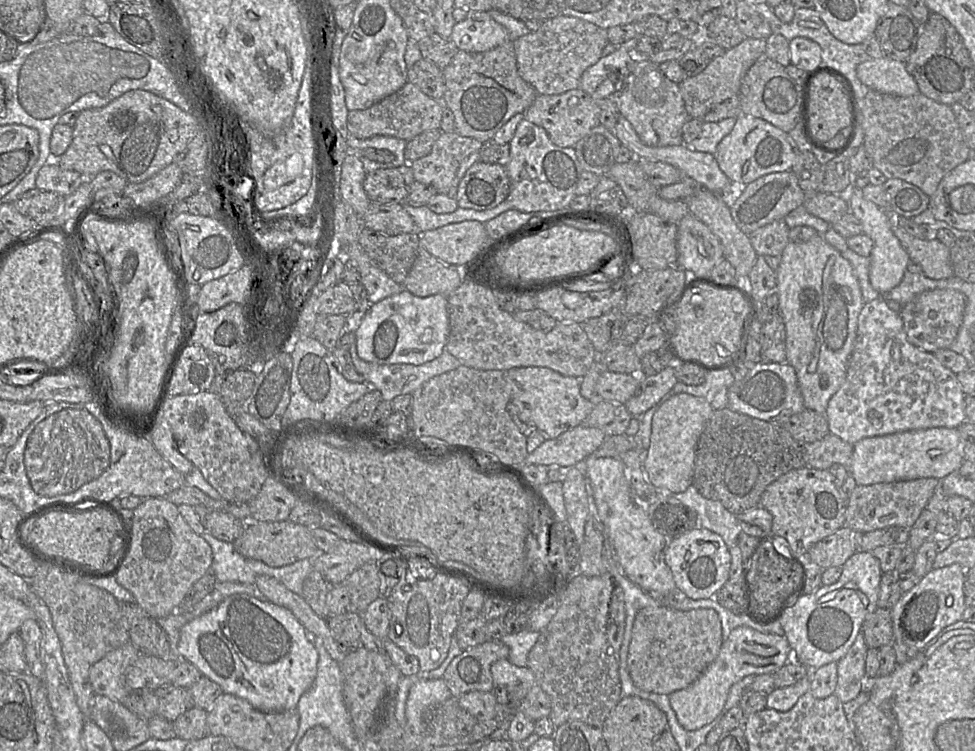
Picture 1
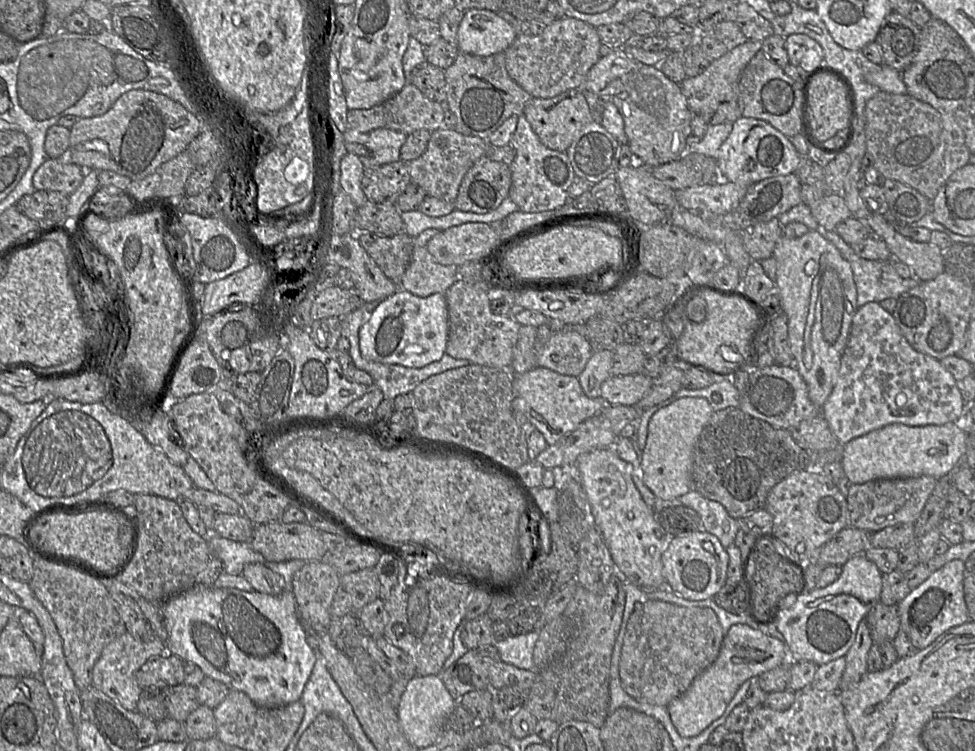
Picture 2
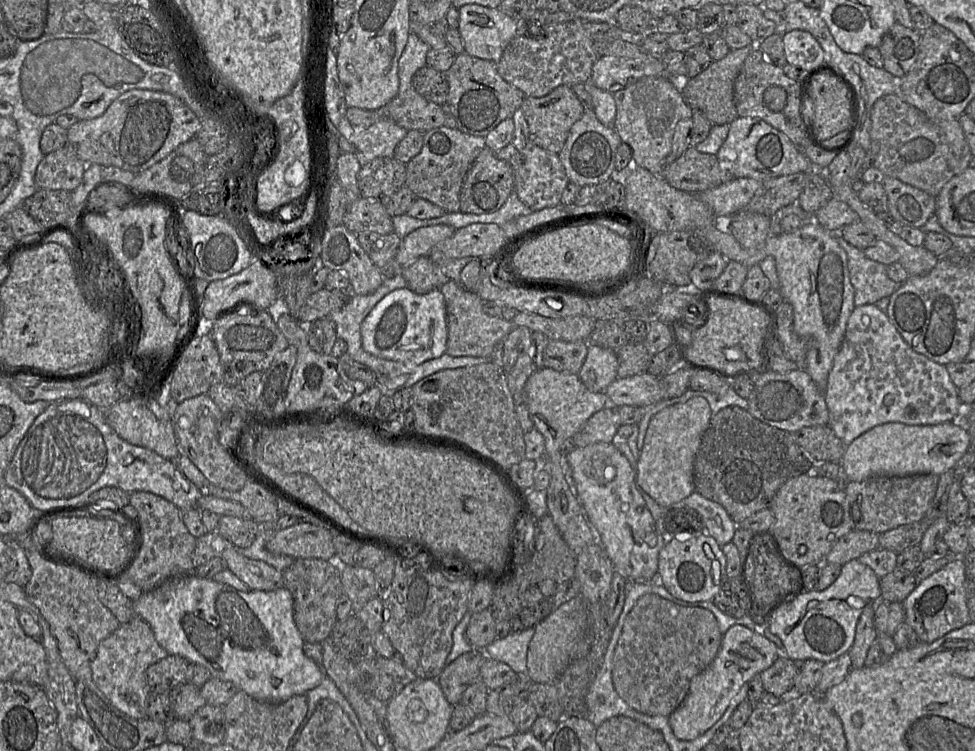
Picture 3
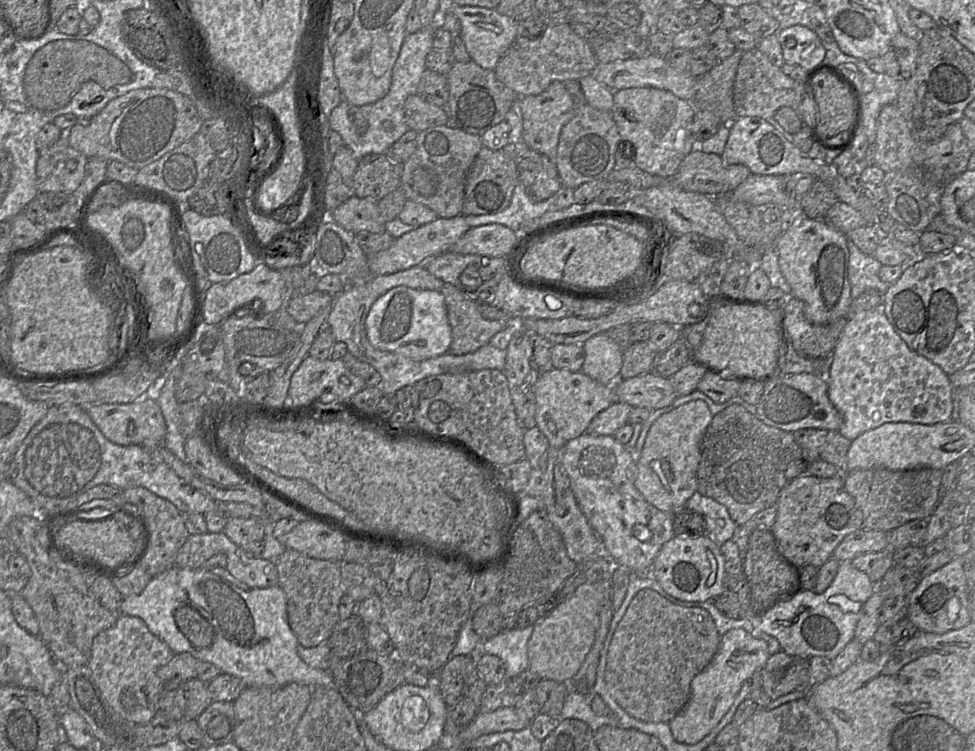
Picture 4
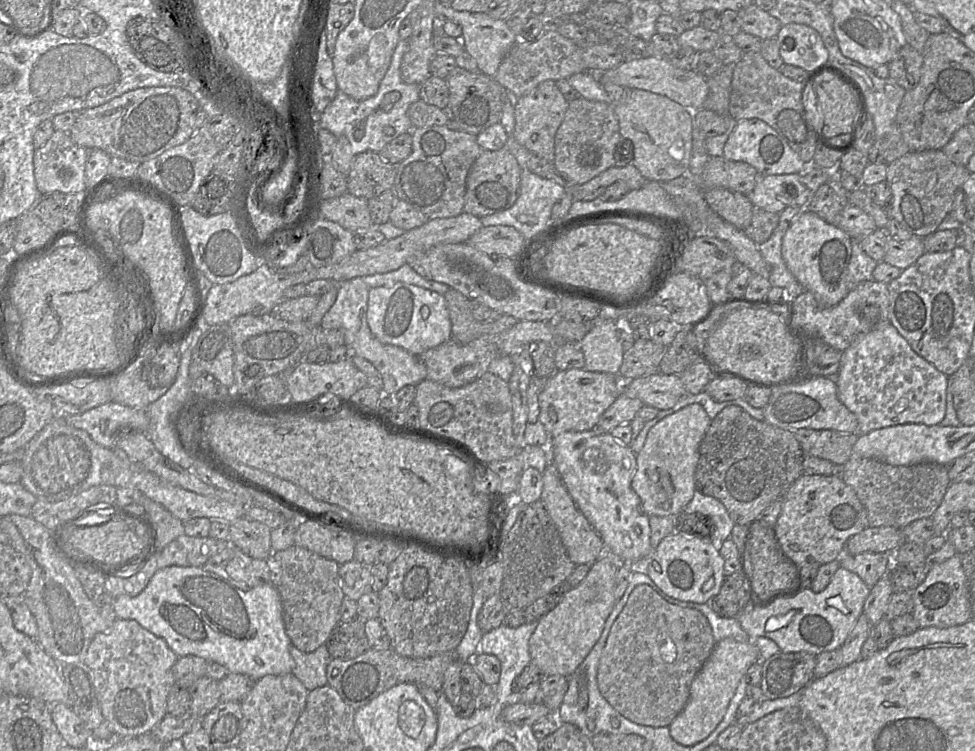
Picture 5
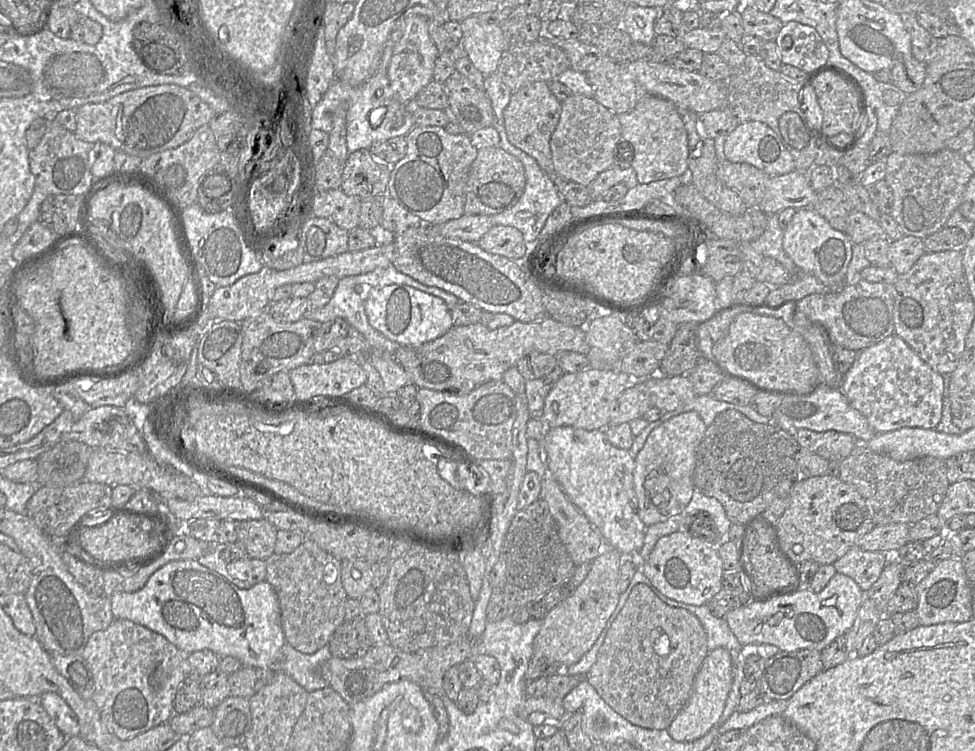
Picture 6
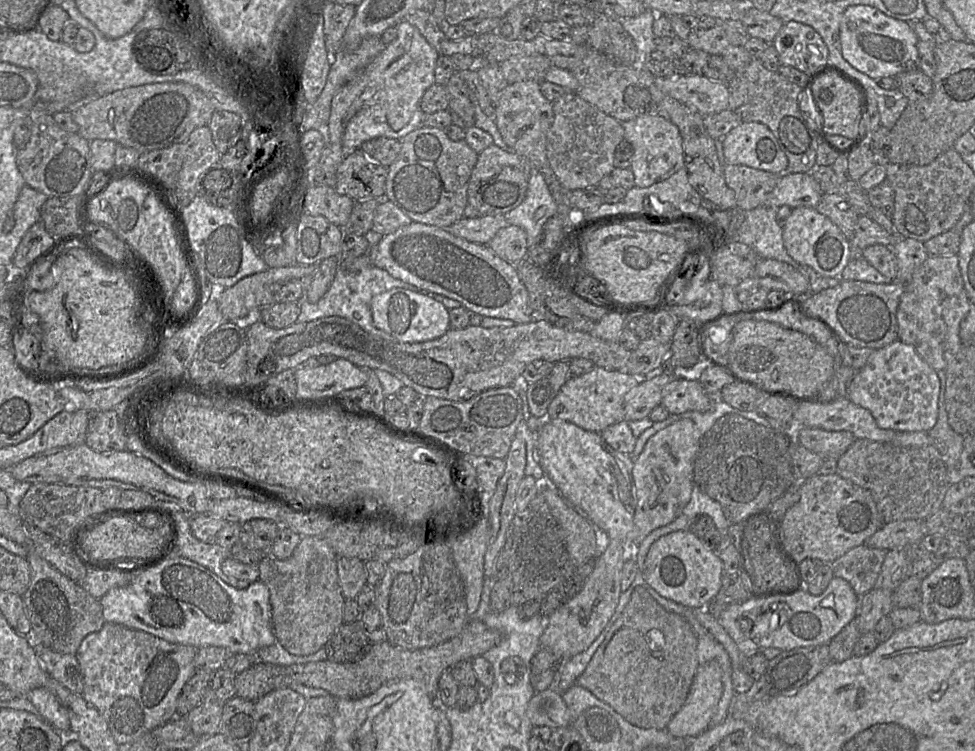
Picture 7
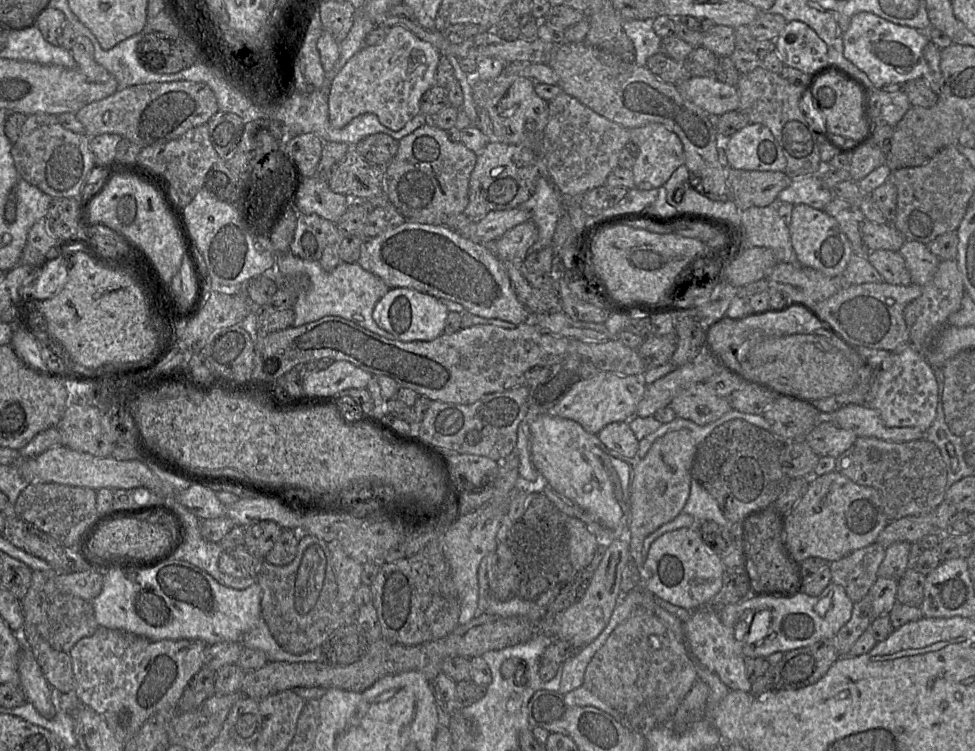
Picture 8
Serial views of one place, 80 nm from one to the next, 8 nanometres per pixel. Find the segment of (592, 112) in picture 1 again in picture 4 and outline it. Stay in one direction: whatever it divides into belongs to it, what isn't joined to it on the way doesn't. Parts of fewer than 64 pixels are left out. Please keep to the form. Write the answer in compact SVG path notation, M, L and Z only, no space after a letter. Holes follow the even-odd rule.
M552 82L542 93L520 97L523 142L532 150L550 160L555 160L562 128L576 115L577 105L566 90L564 83Z

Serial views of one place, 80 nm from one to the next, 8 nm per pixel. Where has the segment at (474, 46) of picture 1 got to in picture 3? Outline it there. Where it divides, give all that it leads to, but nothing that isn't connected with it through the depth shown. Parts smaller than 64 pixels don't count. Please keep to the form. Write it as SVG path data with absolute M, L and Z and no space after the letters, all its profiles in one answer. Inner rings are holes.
M470 4L462 6L458 12L458 32L462 38L464 52L472 57L497 63L507 45L521 32L521 22L500 8Z

